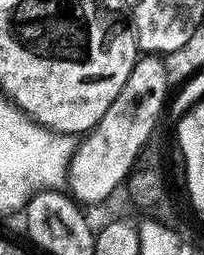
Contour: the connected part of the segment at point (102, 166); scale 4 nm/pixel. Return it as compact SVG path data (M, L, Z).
M140 55L133 70L129 70L129 78L125 78L125 86L121 86L121 94L113 98L113 106L109 106L109 110L105 110L95 127L76 143L75 153L67 167L66 187L80 205L99 204L102 200L109 199L118 188L120 191L131 174L135 159L148 147L147 139L154 134L155 123L158 122L159 115L163 112L163 103L167 100L167 68L163 64L166 63L162 56Z

